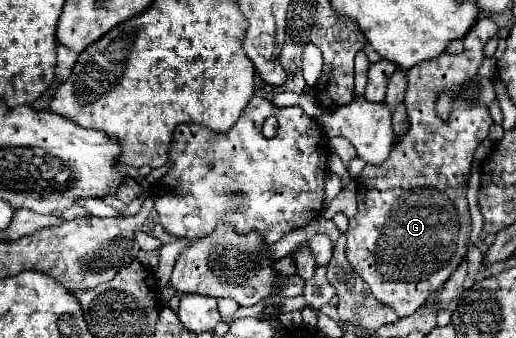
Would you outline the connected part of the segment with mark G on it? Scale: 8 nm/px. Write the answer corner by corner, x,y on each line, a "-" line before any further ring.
480,17
474,23
474,27
470,27
470,31
464,35
464,47
466,49
464,49
462,55
440,55
436,59
422,61
422,63
418,63
418,65
414,65
414,67
410,67
406,71
406,75
408,75
408,87
406,87
406,95
404,95
404,107
406,107
406,113
408,113
408,131
394,143
392,153
390,153
390,157
388,157
386,163
382,163
382,165
366,165
364,171
360,173
360,177
358,177
358,213
354,215
354,219
350,219
350,225
348,225
346,233
344,233
346,239
348,239
348,243
346,243
346,257
348,257
350,265
354,267
354,271
368,283
372,295
378,301
382,301
388,307
392,307
398,313
398,317
410,317
412,313
416,313
424,305
424,301
428,299
428,295
432,291
438,291
446,283
446,279
452,275
452,271
460,265
460,261
466,255
468,243
470,243
470,231
472,231
472,227
470,227
470,211
468,211
468,201
466,201
466,187
468,187
468,177
470,177
470,163
474,159
476,147
480,145
482,139
488,137
488,129
492,127
494,121
490,119
490,111
486,107
482,107
482,105
468,105
464,101
458,101
456,107
454,107
454,111
450,113
450,119
448,121
442,121
436,115
436,111
434,111
434,101
436,101
436,97
438,97
438,93
442,89
456,89
464,79
470,79
470,77
474,77
478,73
478,69
482,65
482,59
484,59
484,45
488,43
490,37
496,35
496,31
498,31
498,27
496,27
496,23
490,17

